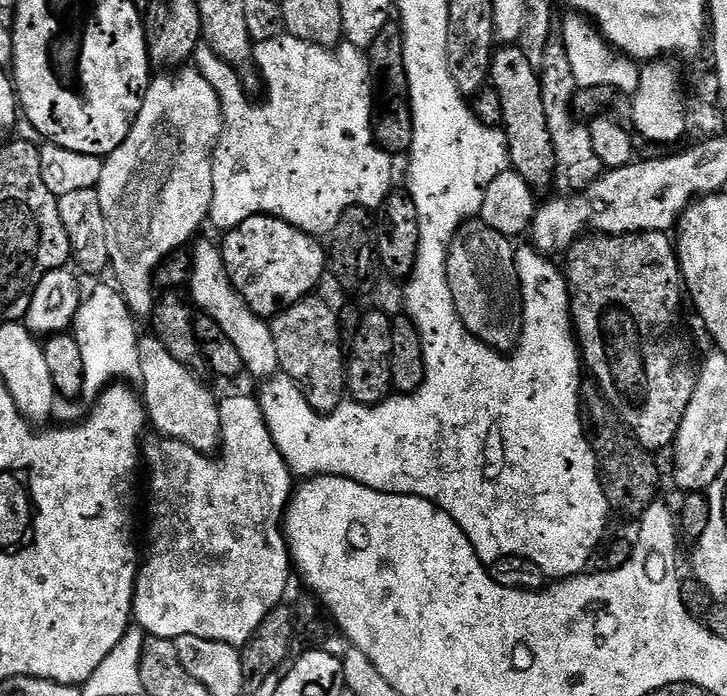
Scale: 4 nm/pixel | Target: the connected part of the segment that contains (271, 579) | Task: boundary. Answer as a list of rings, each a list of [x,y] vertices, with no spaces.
[[[255,395],[228,396],[219,401],[219,406],[222,445],[220,460],[212,460],[216,458],[186,446],[186,442],[170,440],[159,434],[153,435],[153,440],[143,441],[142,464],[143,467],[148,467],[148,496],[152,499],[148,516],[152,519],[152,525],[148,528],[148,553],[143,553],[140,571],[136,573],[136,597],[132,600],[132,613],[135,623],[143,628],[148,636],[174,642],[186,634],[194,634],[194,638],[210,638],[214,642],[226,642],[230,646],[243,649],[258,630],[258,626],[262,626],[265,618],[275,608],[281,607],[283,600],[280,599],[288,588],[288,575],[293,575],[294,572],[292,557],[288,555],[288,538],[282,527],[284,514],[288,511],[288,502],[294,491],[294,477],[266,426],[259,399]]]

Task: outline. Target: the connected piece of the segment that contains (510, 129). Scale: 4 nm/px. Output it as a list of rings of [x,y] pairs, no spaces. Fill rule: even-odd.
[[[500,46],[492,54],[491,87],[498,90],[498,98],[502,98],[502,125],[508,139],[508,159],[511,171],[519,174],[533,190],[552,188],[556,179],[556,155],[554,142],[550,142],[550,126],[546,126],[546,106],[542,106],[542,86],[540,73],[530,66],[526,54],[522,54],[519,46]]]

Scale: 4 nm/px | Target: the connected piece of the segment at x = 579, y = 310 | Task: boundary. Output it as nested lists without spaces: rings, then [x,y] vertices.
[[[628,232],[625,236],[605,236],[603,234],[585,234],[568,249],[566,253],[568,268],[568,303],[575,339],[578,341],[578,351],[582,357],[585,369],[592,371],[591,379],[600,387],[600,394],[610,402],[610,406],[622,418],[622,422],[638,438],[644,448],[657,450],[675,441],[682,418],[686,414],[686,406],[690,406],[690,398],[694,394],[698,360],[692,357],[692,344],[680,333],[680,292],[682,296],[682,277],[680,260],[676,257],[676,245],[673,237],[666,232]]]

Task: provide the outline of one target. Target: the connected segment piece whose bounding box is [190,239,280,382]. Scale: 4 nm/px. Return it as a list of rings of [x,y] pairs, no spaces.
[[[199,240],[195,241],[196,248],[191,249],[191,303],[203,315],[214,318],[214,322],[218,322],[218,326],[222,326],[222,331],[229,336],[230,342],[234,342],[238,354],[242,357],[245,373],[253,372],[258,378],[257,381],[260,382],[277,375],[280,372],[280,363],[278,362],[278,346],[274,346],[271,323],[265,317],[254,314],[254,310],[250,310],[250,306],[246,306],[242,294],[238,294],[238,290],[234,290],[234,286],[226,274],[226,266],[220,256],[219,247],[215,243],[212,245],[208,240]]]

